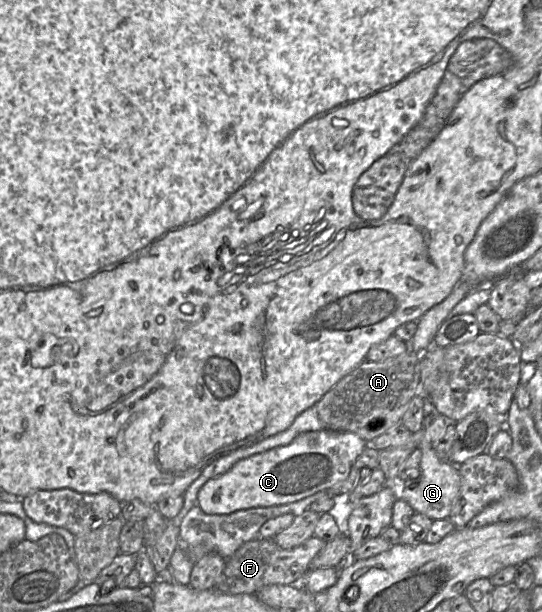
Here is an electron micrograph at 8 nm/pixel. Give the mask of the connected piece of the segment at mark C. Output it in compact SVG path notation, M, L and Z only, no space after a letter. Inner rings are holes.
M303 432L291 443L243 459L226 473L208 480L200 488L196 504L212 515L301 500L344 481L366 446L367 441L352 432Z

